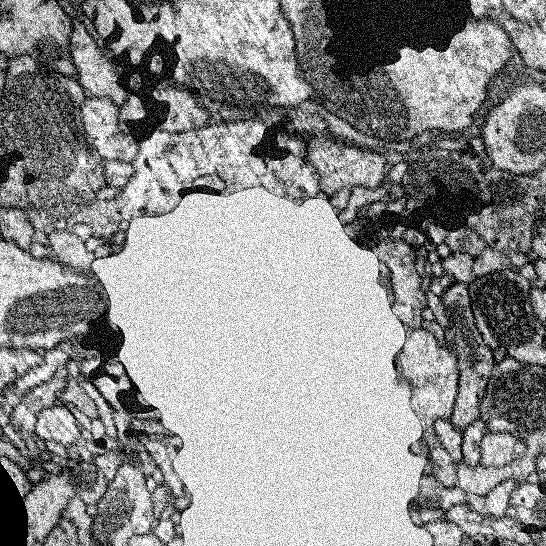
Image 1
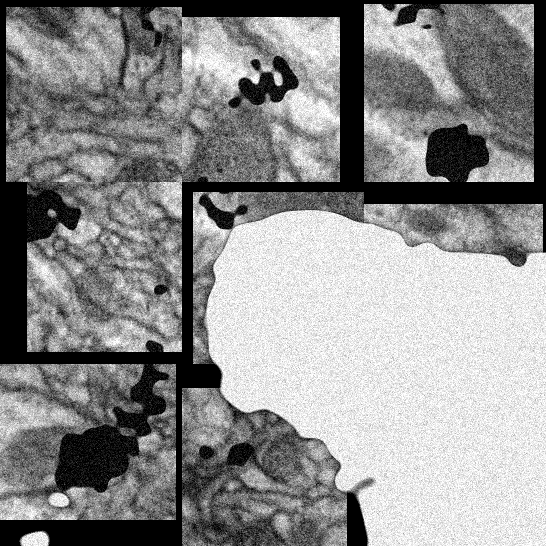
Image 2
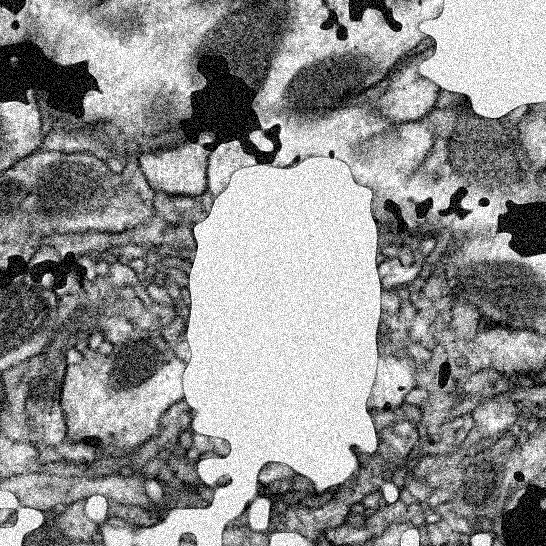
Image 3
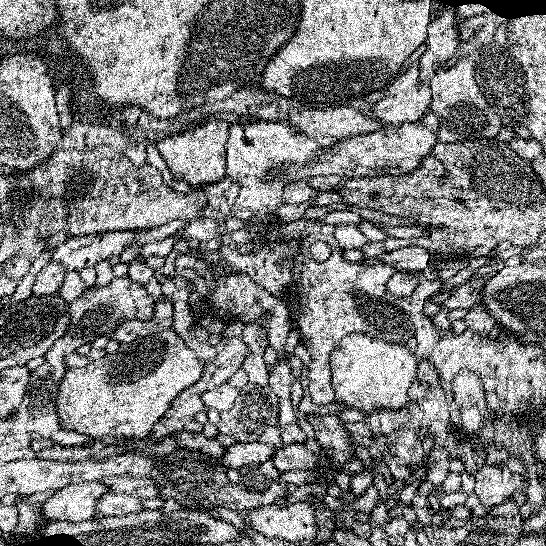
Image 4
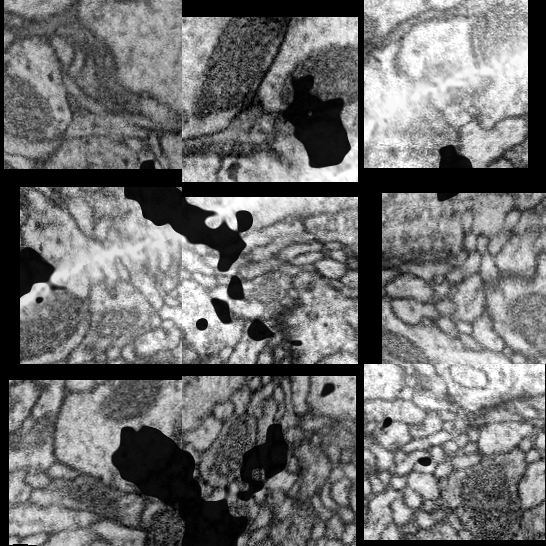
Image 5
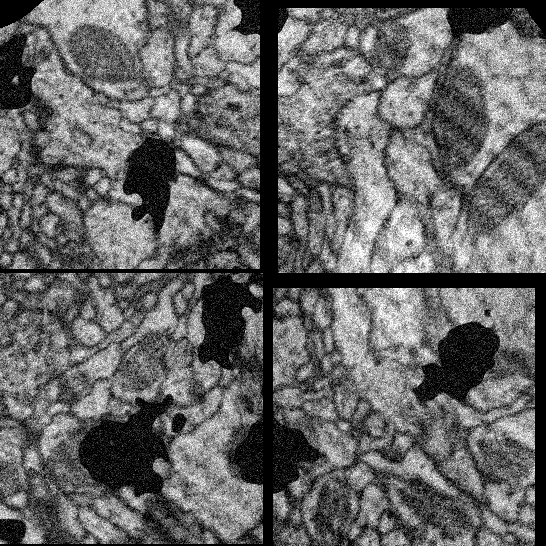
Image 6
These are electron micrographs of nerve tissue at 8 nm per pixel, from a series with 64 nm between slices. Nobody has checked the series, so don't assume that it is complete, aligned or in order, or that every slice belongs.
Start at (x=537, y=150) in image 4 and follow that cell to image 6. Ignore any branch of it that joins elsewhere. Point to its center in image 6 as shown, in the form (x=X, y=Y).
(x=325, y=40)

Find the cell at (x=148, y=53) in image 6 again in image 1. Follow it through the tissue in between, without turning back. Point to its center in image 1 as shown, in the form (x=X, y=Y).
(x=13, y=226)

